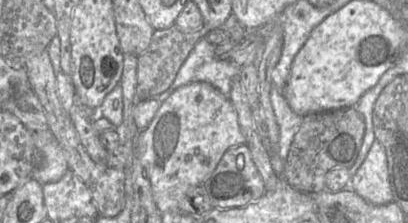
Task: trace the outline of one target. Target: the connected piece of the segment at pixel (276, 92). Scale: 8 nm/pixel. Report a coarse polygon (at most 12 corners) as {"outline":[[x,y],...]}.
{"outline":[[274,87],[270,102],[279,130],[278,154],[284,161],[302,117]]}

